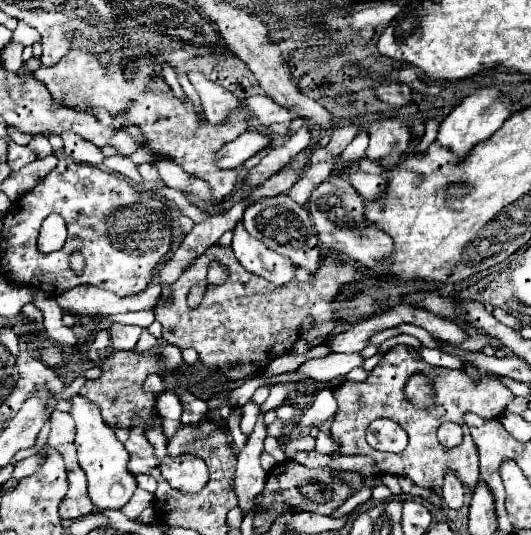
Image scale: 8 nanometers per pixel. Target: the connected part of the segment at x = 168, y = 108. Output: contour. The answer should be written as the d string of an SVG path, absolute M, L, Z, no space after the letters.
M140 60L138 72L134 74L133 79L127 80L126 84L130 86L132 104L128 106L128 112L122 118L122 126L140 124L144 138L146 138L146 146L152 152L172 158L176 164L180 164L184 168L184 172L206 180L214 190L212 200L216 200L216 202L224 200L224 196L228 196L236 186L236 170L216 168L214 152L220 150L226 142L234 140L236 136L240 136L242 132L248 130L250 114L246 112L246 108L240 108L240 112L236 116L232 116L232 120L228 120L228 124L200 126L192 102L188 100L186 104L180 104L180 100L174 98L170 86L164 84L160 78L156 78L152 64Z

